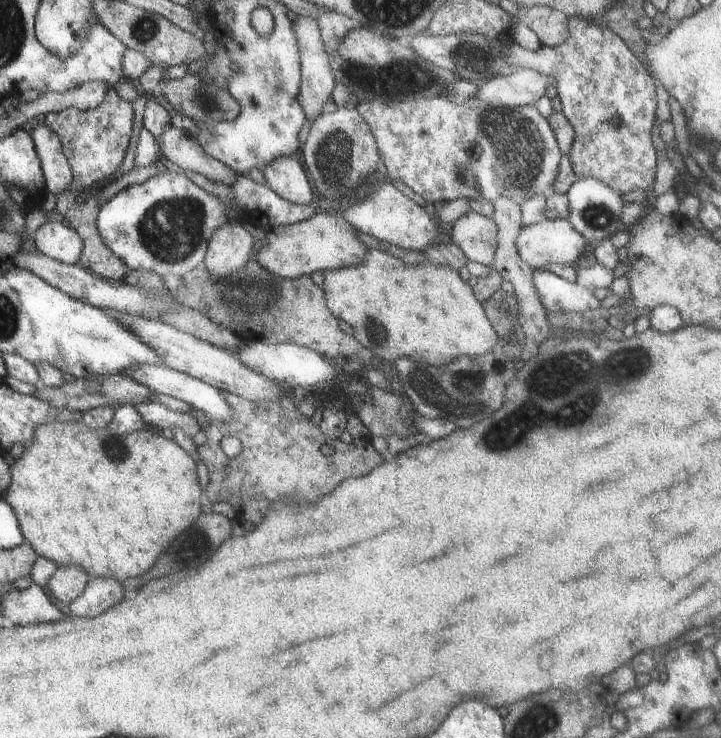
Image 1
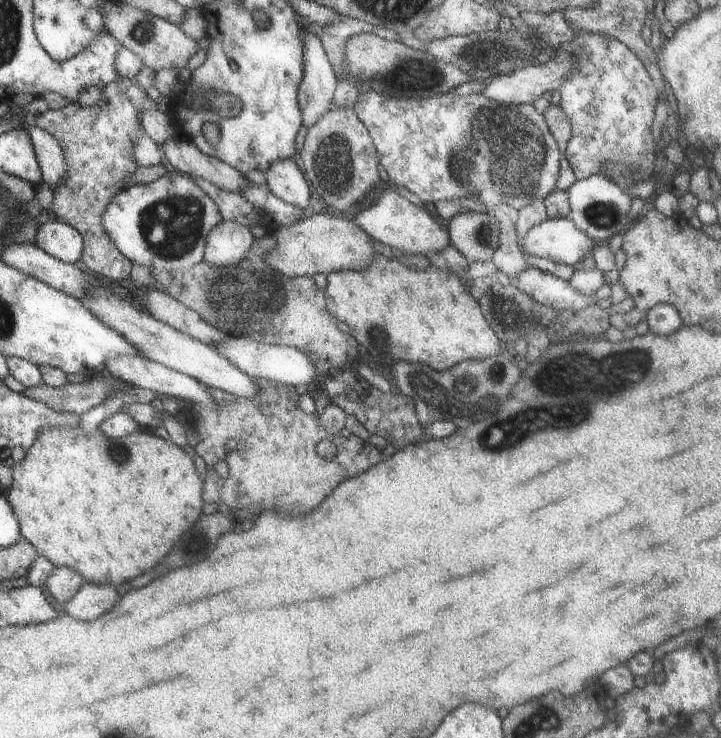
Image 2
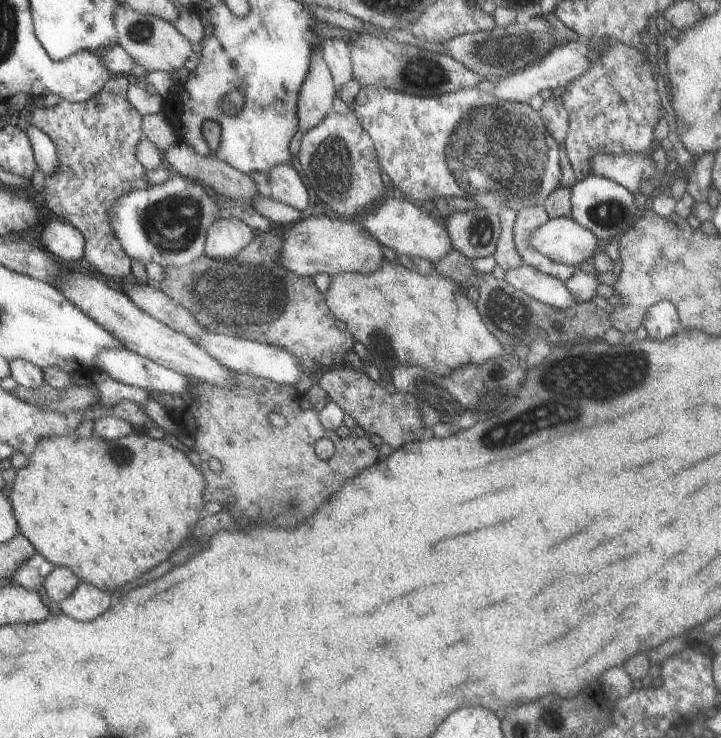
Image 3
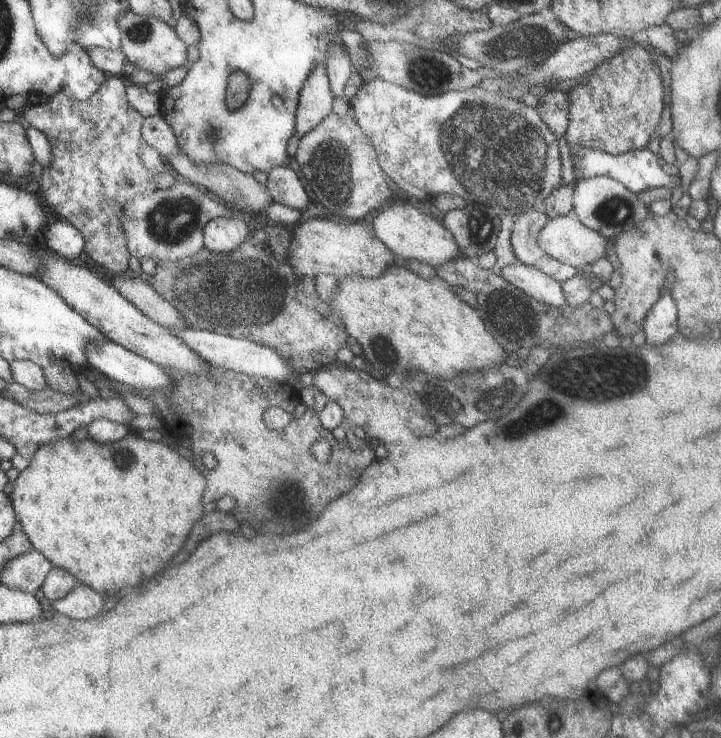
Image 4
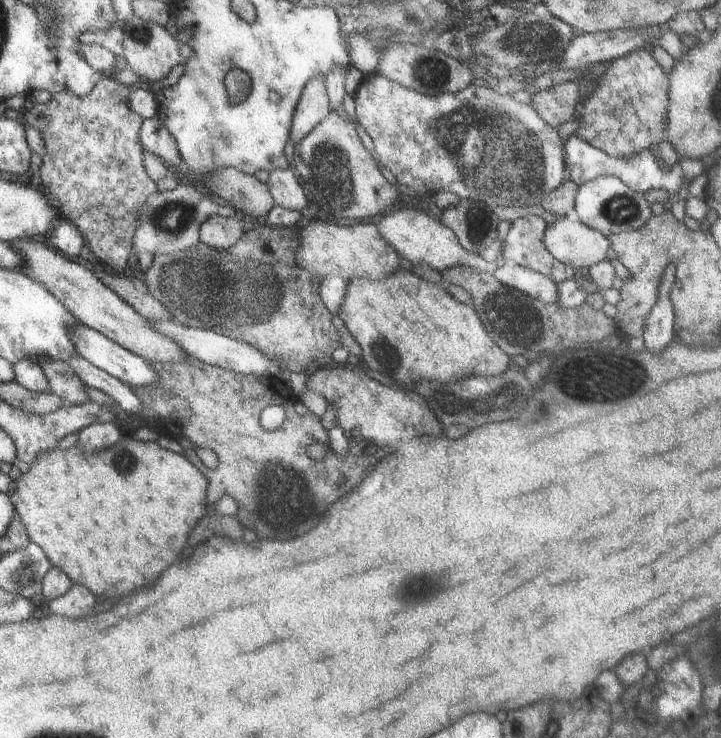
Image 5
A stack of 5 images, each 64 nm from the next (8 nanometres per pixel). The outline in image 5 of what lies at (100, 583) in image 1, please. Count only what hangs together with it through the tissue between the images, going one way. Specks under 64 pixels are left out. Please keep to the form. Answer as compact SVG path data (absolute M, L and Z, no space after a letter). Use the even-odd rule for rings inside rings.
M75 584L67 594L49 602L49 608L53 614L83 618L83 616L89 616L97 608L99 600L101 598L91 588L87 588L83 584Z

